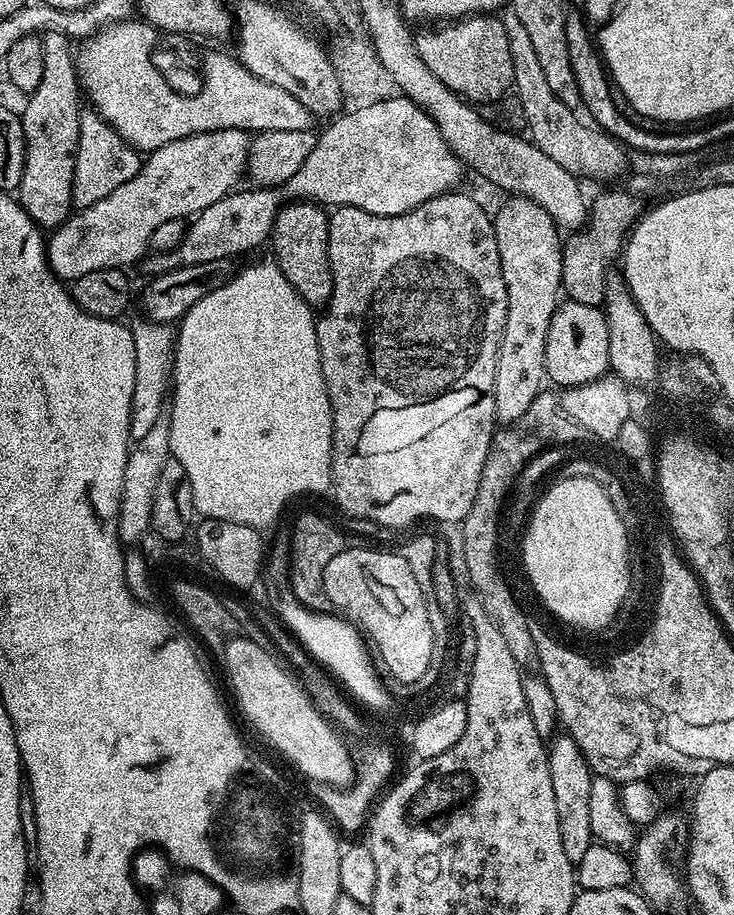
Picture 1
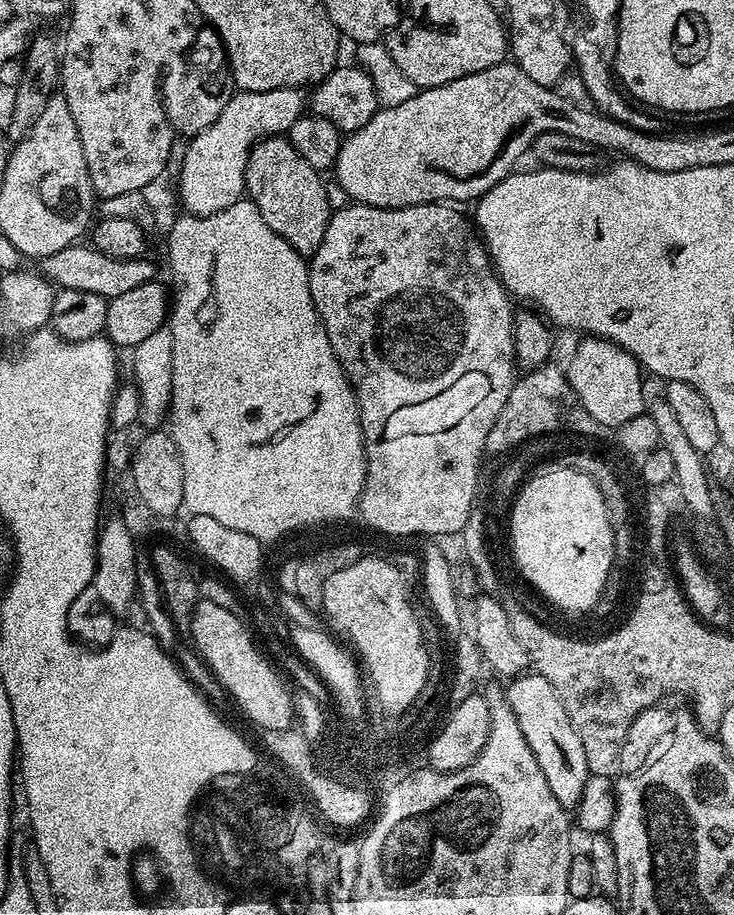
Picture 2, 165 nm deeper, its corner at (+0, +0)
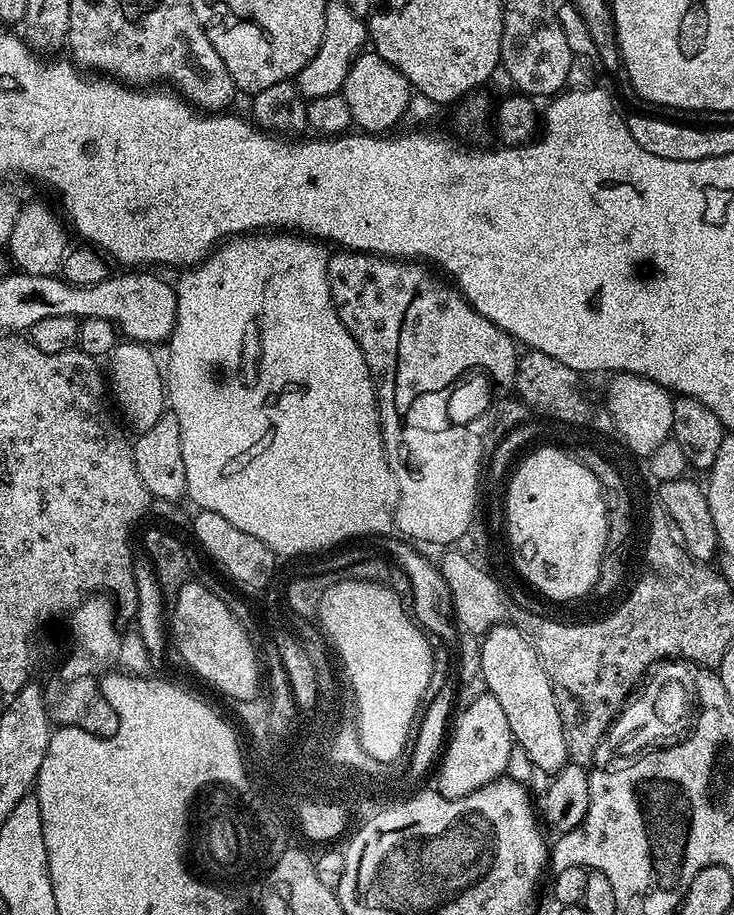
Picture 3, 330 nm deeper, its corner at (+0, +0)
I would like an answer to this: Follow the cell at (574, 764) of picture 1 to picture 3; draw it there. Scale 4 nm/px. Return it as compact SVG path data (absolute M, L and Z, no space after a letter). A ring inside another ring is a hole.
M511 622L495 624L489 632L484 633L480 641L482 650L482 674L486 678L487 695L498 698L502 711L506 714L506 722L510 722L512 739L524 752L528 752L528 760L536 768L547 774L555 774L569 763L568 743L559 717L558 706L555 704L554 690L551 689L550 678L539 660L535 646L523 636Z

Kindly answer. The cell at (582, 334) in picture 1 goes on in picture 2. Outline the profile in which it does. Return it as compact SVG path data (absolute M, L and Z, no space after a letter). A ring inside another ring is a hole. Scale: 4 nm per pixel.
M585 335L566 363L568 381L586 414L603 425L624 425L645 415L646 395L639 360L603 336Z

